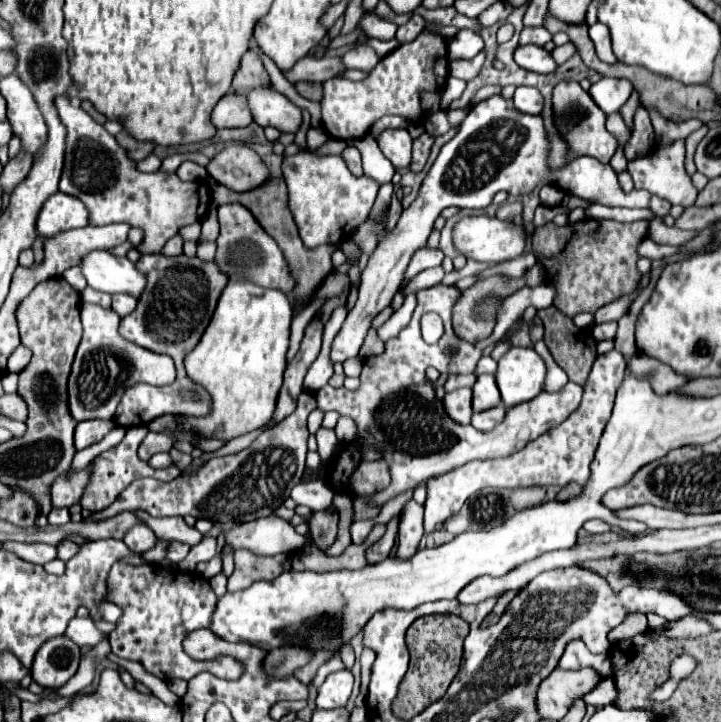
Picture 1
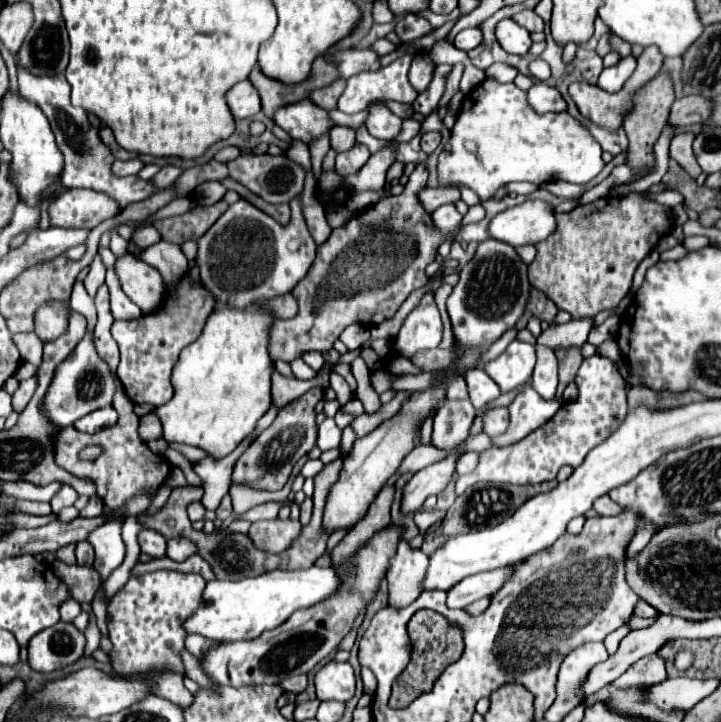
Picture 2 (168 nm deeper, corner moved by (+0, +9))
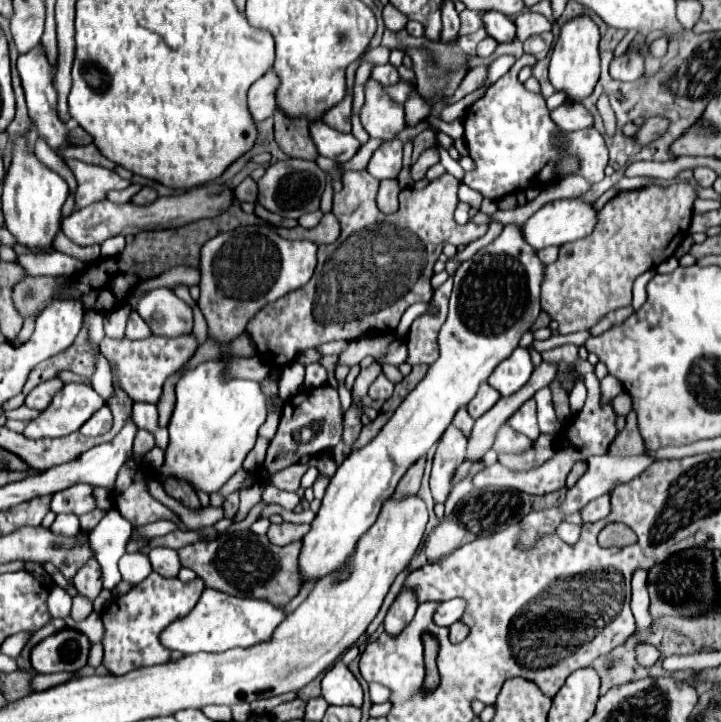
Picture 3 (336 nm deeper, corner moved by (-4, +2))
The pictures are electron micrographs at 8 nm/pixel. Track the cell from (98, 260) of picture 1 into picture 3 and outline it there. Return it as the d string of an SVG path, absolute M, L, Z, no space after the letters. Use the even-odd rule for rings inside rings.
M168 288L150 290L136 312L156 336L184 336L192 332L192 308Z

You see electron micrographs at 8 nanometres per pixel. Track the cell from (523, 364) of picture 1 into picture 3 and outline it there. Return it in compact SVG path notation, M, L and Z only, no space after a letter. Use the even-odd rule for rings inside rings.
M516 348L510 358L506 358L504 362L500 362L494 370L494 374L488 378L488 384L492 388L496 388L502 396L510 396L514 392L518 392L532 374L534 366L530 362L530 354L528 348Z

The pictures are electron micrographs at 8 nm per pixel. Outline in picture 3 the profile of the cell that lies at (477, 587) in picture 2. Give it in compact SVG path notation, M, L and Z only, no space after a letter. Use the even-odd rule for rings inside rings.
M460 598L442 602L442 604L438 604L432 620L434 620L438 626L452 626L452 624L454 624L456 620L460 620L460 616L464 614L464 606L466 606L466 602L460 600Z

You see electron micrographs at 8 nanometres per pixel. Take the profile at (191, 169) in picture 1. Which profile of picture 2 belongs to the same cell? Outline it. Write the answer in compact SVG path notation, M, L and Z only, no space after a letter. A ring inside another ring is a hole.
M164 165L162 169L160 169L160 173L152 179L154 181L154 185L156 187L168 187L168 185L172 185L180 175L182 175L182 167L178 167L178 165Z

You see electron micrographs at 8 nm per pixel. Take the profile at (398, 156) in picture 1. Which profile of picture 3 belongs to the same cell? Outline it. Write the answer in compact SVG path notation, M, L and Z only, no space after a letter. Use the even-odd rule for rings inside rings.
M368 78L364 84L364 106L360 108L360 122L372 138L392 140L400 130L406 128L404 106L384 94L384 88Z

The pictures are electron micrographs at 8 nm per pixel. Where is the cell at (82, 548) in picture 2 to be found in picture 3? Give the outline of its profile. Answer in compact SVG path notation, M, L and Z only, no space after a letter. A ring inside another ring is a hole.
M92 558L90 562L86 562L74 576L74 586L80 594L84 594L86 598L94 600L100 590L102 590L102 574L100 574L100 564Z

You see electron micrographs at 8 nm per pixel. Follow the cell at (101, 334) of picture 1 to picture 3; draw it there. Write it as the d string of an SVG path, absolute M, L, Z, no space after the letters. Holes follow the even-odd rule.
M66 384L52 400L52 404L40 412L36 420L32 420L24 428L26 438L60 438L68 436L100 408L104 400L92 390L92 386L84 384Z

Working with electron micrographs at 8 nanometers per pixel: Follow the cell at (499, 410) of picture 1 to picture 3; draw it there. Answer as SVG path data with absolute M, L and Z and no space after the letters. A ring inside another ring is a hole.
M502 426L500 432L496 434L496 442L494 442L494 452L496 454L522 454L526 450L532 448L532 440L524 438L524 434L514 432L510 426Z

